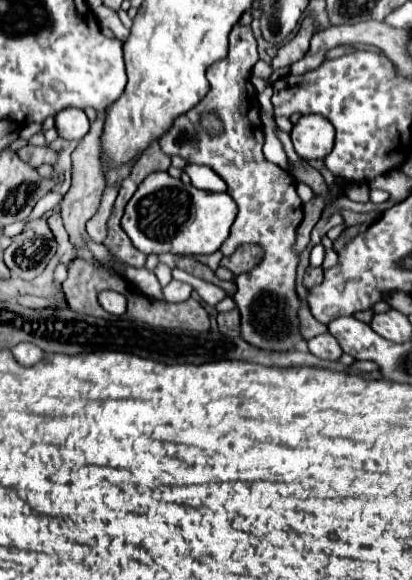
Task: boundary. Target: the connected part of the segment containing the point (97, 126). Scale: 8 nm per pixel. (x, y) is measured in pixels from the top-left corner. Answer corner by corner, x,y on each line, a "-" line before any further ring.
97,114
97,120
91,124
91,130
87,132
85,140
81,140
73,150
73,184
61,202
63,224
71,236
71,242
77,246
85,246
81,238
81,234
85,232
85,222
97,212
101,192
105,188
105,166
103,166
103,148
101,148
103,124
105,124
105,114

